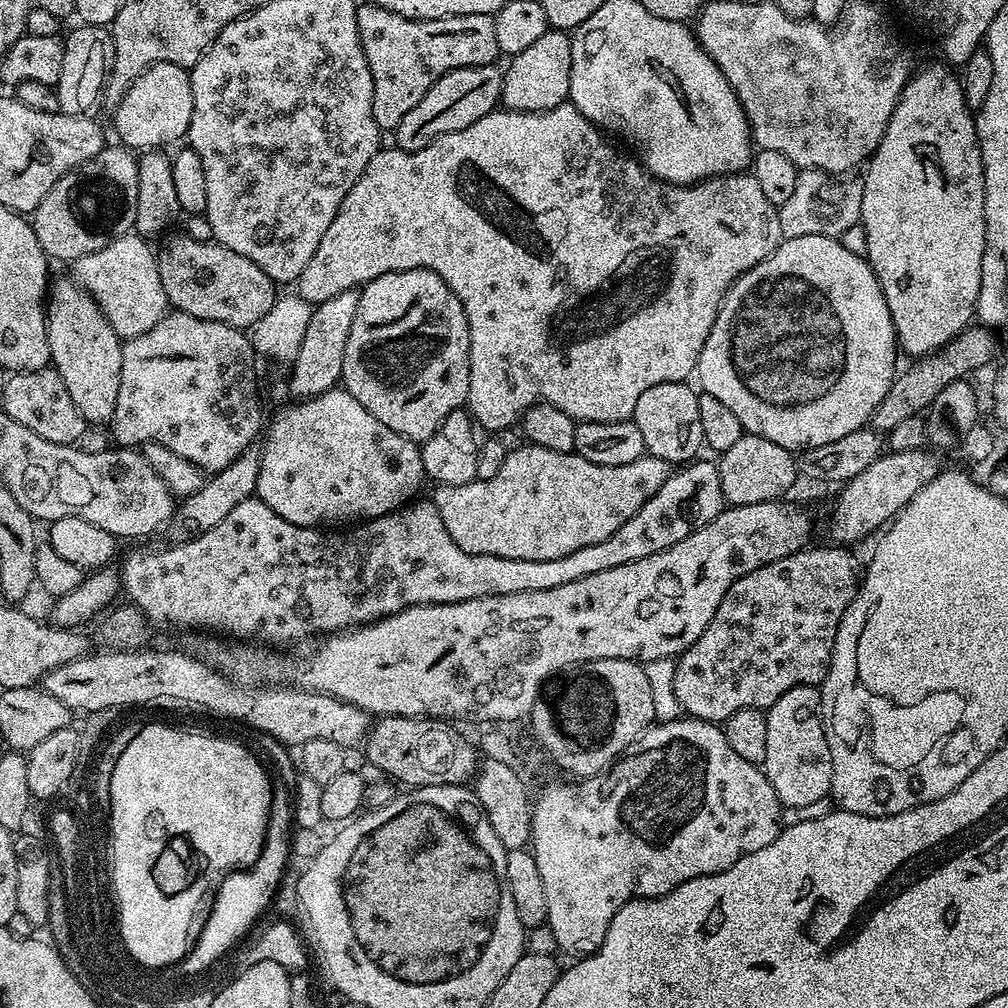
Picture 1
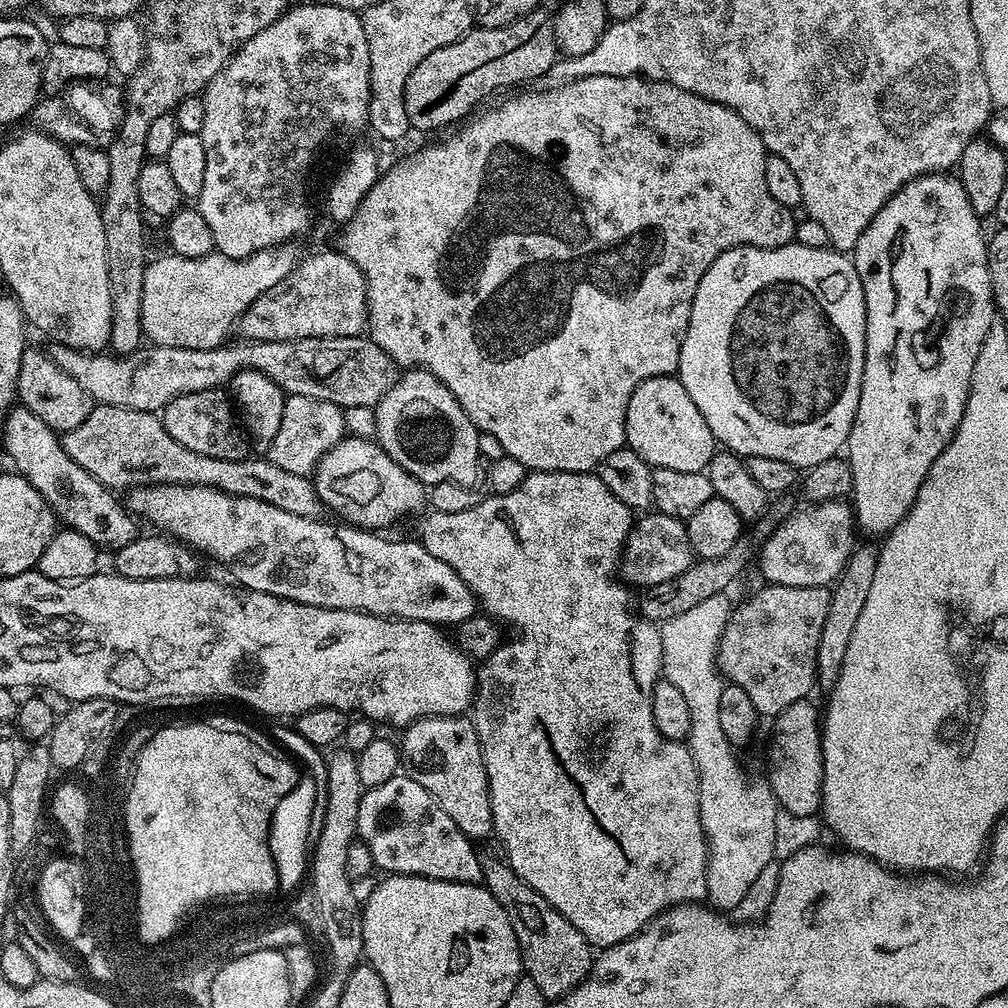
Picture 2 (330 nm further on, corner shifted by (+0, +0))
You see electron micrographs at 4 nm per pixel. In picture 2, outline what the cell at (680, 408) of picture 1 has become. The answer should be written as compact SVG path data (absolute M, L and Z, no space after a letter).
M675 375L655 376L638 386L630 398L630 406L626 406L626 434L627 447L638 454L648 467L665 468L666 470L682 470L683 472L703 472L708 463L718 451L718 445L710 426L706 426L706 418L702 418L702 410L694 406L694 398L686 394L686 386Z

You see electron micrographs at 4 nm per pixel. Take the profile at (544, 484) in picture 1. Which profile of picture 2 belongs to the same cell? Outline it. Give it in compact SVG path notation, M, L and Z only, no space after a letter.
M529 471L524 477L522 486L518 486L518 490L510 490L510 494L502 494L501 496L495 494L485 495L476 505L470 509L462 510L461 513L440 513L432 510L428 514L429 516L424 520L424 536L422 535L424 548L430 550L430 554L434 554L434 558L442 558L442 562L446 562L446 566L450 566L456 571L458 578L462 578L462 582L466 582L466 586L470 586L470 590L477 598L479 607L487 615L495 618L497 621L503 622L505 625L507 625L506 623L513 624L516 627L517 634L520 635L514 637L513 640L505 639L500 647L494 650L494 654L487 656L479 665L476 695L470 709L470 719L472 725L476 727L476 733L482 746L482 758L486 766L486 778L488 779L488 789L490 790L490 810L492 811L492 830L495 839L500 839L500 844L504 847L504 852L502 852L503 859L513 868L514 873L518 874L518 877L523 882L526 882L527 886L533 887L538 894L546 898L554 910L558 910L558 913L562 914L563 918L568 919L571 924L577 927L577 930L585 936L590 945L600 950L611 948L613 944L628 940L631 936L643 930L654 917L659 916L662 912L667 912L669 908L675 908L678 904L695 904L703 901L708 894L706 890L708 843L704 837L702 818L698 810L698 770L694 766L694 758L690 754L687 743L678 740L667 740L658 730L656 719L654 718L652 699L654 698L656 683L662 678L664 670L662 666L662 638L660 637L660 630L653 621L647 620L646 617L640 615L639 611L634 610L634 596L632 600L631 594L627 592L629 589L621 583L617 576L620 567L620 558L624 554L624 543L628 541L628 534L632 531L632 525L634 523L633 509L627 508L622 502L618 502L618 498L614 498L614 494L610 494L610 490L606 490L606 482L602 482L602 478L596 475L595 471Z

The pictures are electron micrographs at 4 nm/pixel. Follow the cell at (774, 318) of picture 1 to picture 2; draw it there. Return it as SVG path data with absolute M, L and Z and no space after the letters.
M795 242L781 248L731 248L712 263L710 270L702 274L702 282L698 282L686 338L680 347L678 379L682 386L686 386L686 394L694 398L694 406L702 410L702 418L706 418L706 426L710 426L717 445L741 458L779 458L781 462L790 462L790 466L798 470L807 470L818 466L818 462L826 462L826 458L837 455L848 443L862 390L865 342L866 302L862 282L856 273L855 263L845 253L837 252L831 247L811 248Z

